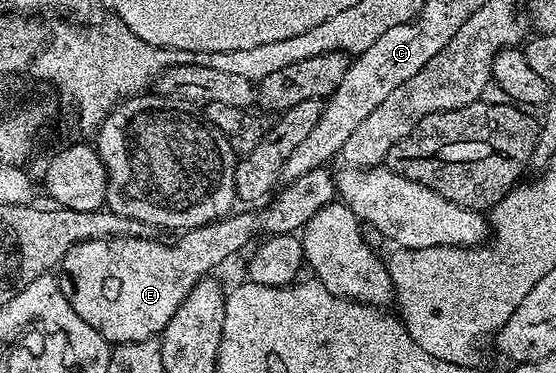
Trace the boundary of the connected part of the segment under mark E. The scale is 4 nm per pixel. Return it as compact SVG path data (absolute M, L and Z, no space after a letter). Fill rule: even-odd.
M319 166L284 184L288 186L281 185L280 195L269 206L261 205L257 214L233 213L218 218L207 226L181 233L177 242L155 242L152 236L79 242L66 252L58 267L62 296L110 344L155 339L170 324L170 316L178 312L194 284L209 277L212 269L231 254L238 253L255 230L261 230L264 236L296 234L303 231L314 212L329 206L337 192L333 173L327 170Z

